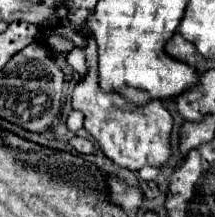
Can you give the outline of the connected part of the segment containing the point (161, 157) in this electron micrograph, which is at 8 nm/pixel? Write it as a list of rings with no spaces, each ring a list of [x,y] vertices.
[[[92,37],[86,47],[88,75],[84,81],[80,81],[74,87],[74,93],[72,93],[72,107],[86,115],[84,129],[94,139],[94,143],[102,149],[102,153],[120,167],[126,167],[130,171],[138,171],[144,165],[162,167],[172,155],[172,149],[170,149],[172,117],[170,113],[160,101],[150,101],[144,107],[134,107],[128,101],[124,101],[122,95],[102,91],[98,85],[96,61],[98,61],[98,47]]]

